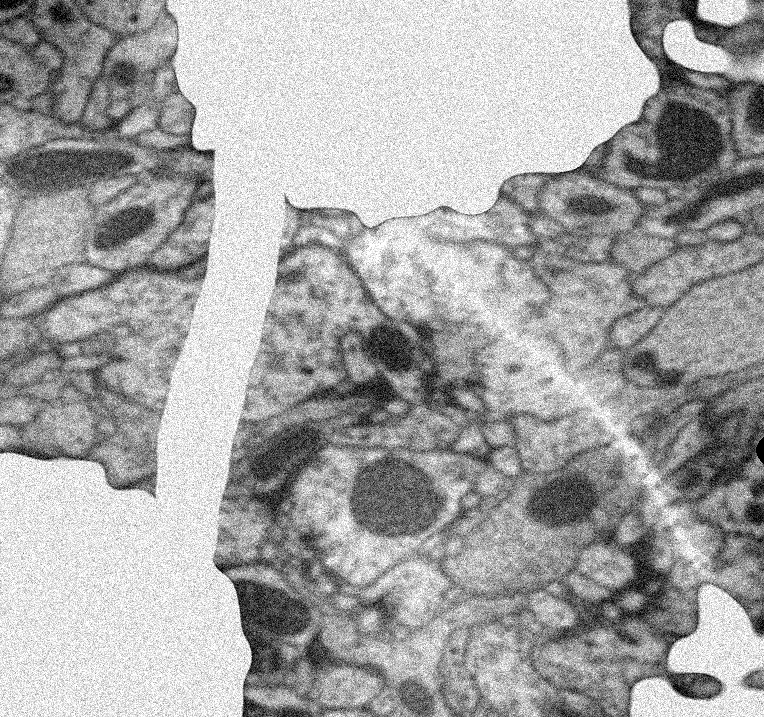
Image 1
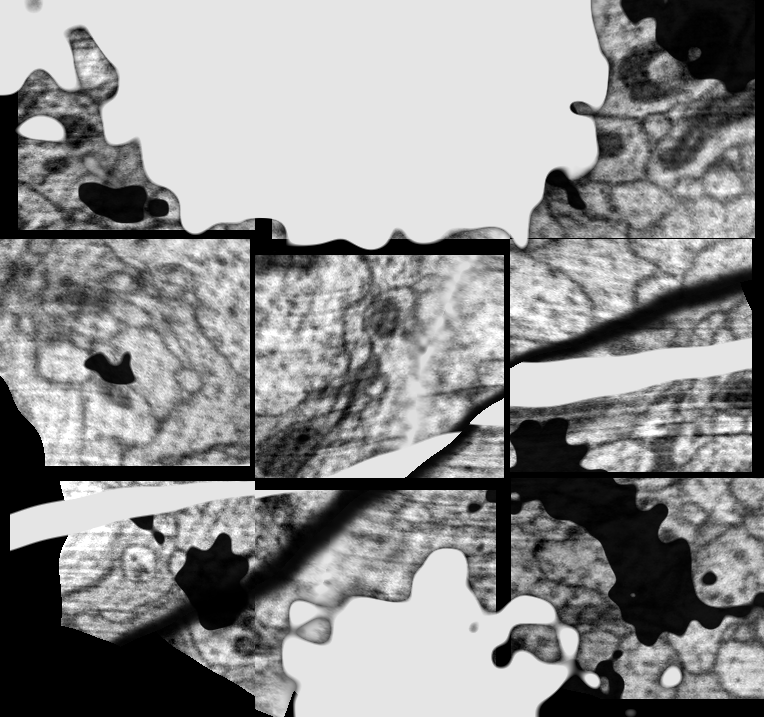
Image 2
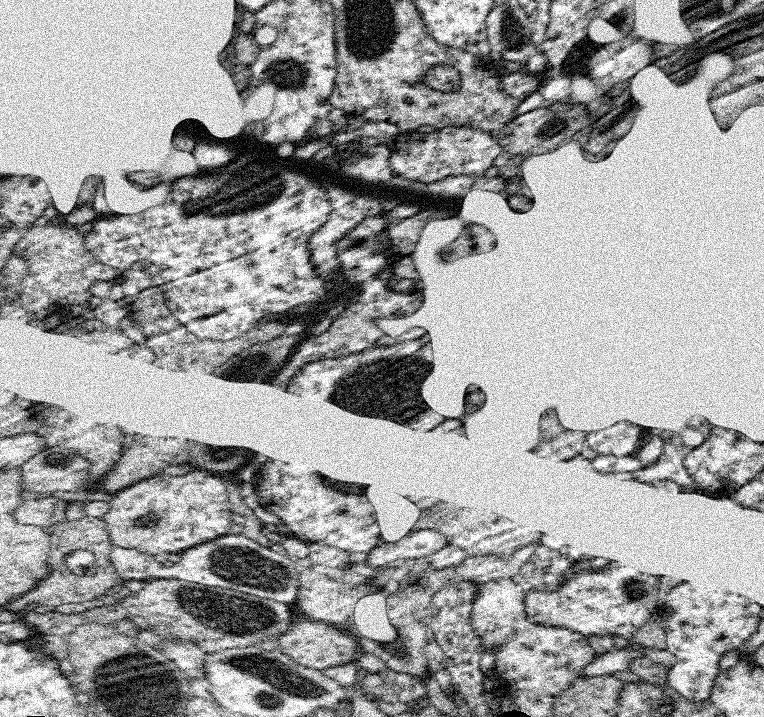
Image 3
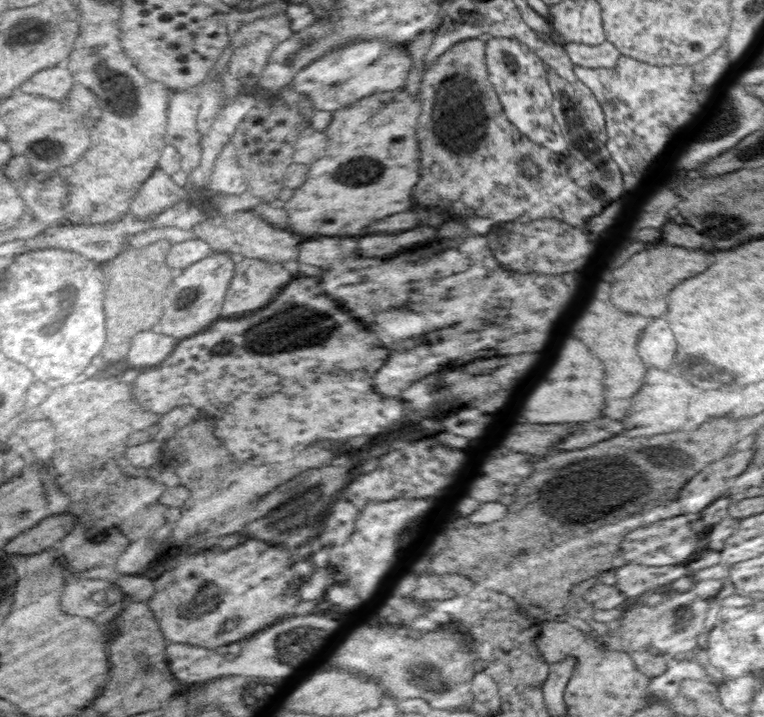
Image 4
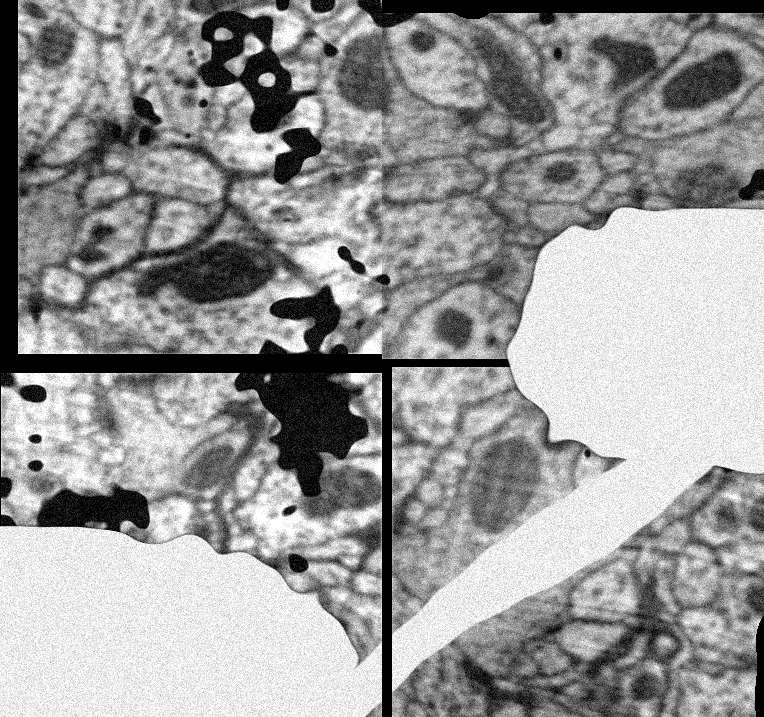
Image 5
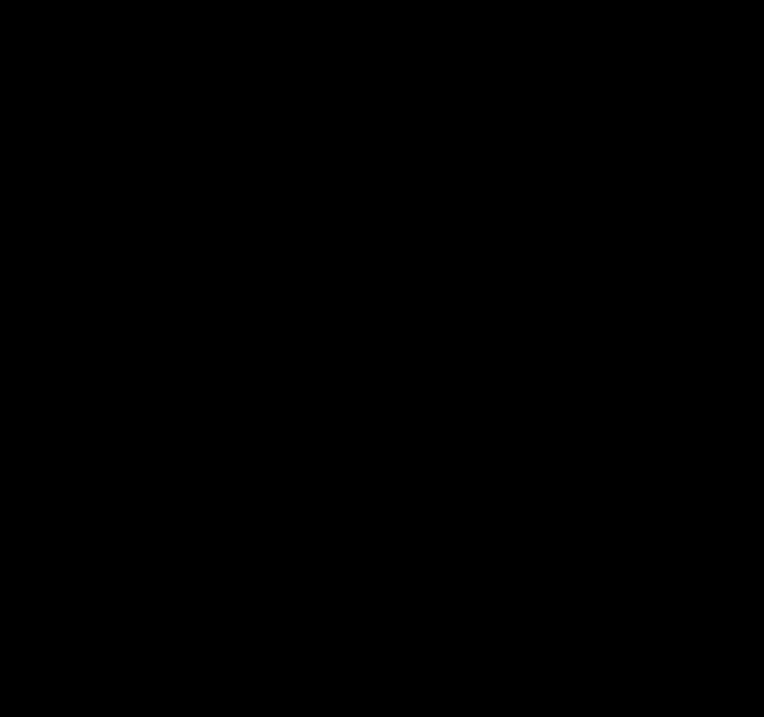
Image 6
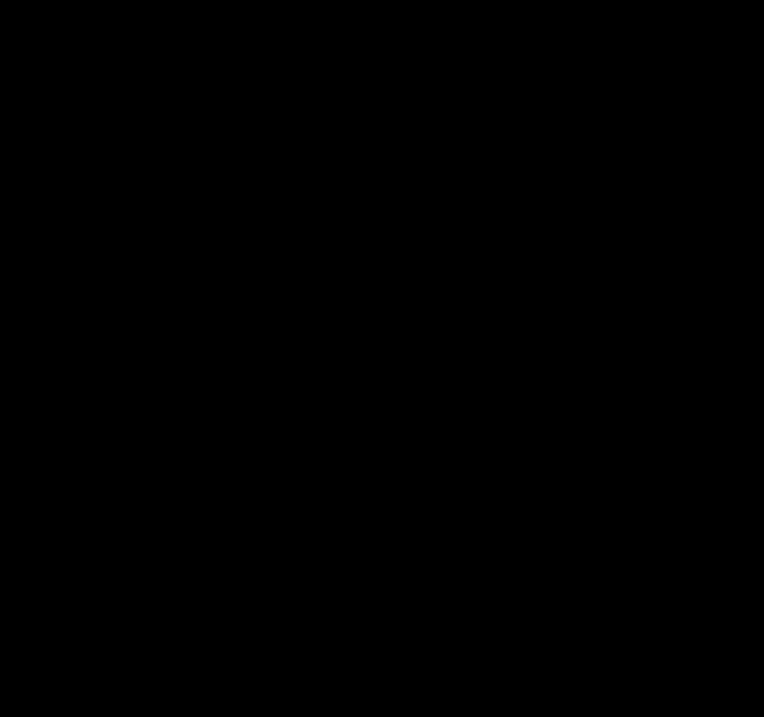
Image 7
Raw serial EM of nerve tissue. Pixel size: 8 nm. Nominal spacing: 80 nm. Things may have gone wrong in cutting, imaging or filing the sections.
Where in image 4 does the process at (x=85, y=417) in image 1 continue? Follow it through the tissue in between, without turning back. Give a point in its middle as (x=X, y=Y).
(x=94, y=420)

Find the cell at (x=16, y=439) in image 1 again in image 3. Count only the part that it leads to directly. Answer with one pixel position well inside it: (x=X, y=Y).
(x=11, y=452)

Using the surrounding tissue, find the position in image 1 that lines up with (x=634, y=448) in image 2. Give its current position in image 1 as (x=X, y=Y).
(x=621, y=552)

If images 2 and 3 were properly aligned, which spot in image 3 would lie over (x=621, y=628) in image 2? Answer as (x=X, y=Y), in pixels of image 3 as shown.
(x=613, y=671)

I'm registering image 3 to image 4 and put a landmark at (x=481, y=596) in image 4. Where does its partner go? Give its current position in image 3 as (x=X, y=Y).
(x=446, y=549)

